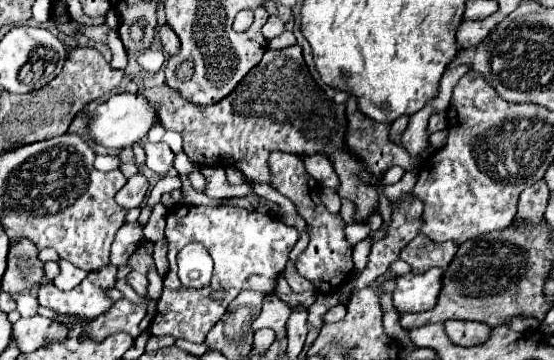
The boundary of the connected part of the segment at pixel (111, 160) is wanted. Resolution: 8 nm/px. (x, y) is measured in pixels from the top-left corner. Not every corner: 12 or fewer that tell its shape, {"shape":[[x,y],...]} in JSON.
{"shape":[[97,155],[94,167],[100,171],[118,169],[120,158]]}

